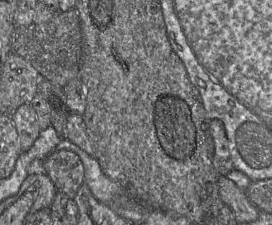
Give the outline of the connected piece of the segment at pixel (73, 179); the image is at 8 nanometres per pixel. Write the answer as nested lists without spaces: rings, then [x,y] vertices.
[[[54,150],[43,159],[43,166],[57,191],[74,199],[84,183],[84,166],[79,156],[70,150]]]

